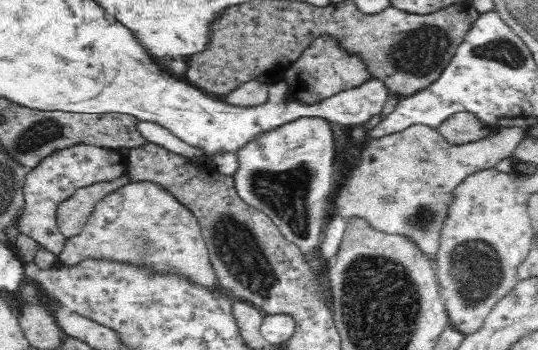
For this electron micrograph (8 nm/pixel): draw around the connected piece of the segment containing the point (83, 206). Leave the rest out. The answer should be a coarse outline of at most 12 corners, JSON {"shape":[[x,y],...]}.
{"shape":[[118,179],[77,189],[56,209],[59,231],[71,238],[85,227],[99,199],[132,183]]}

